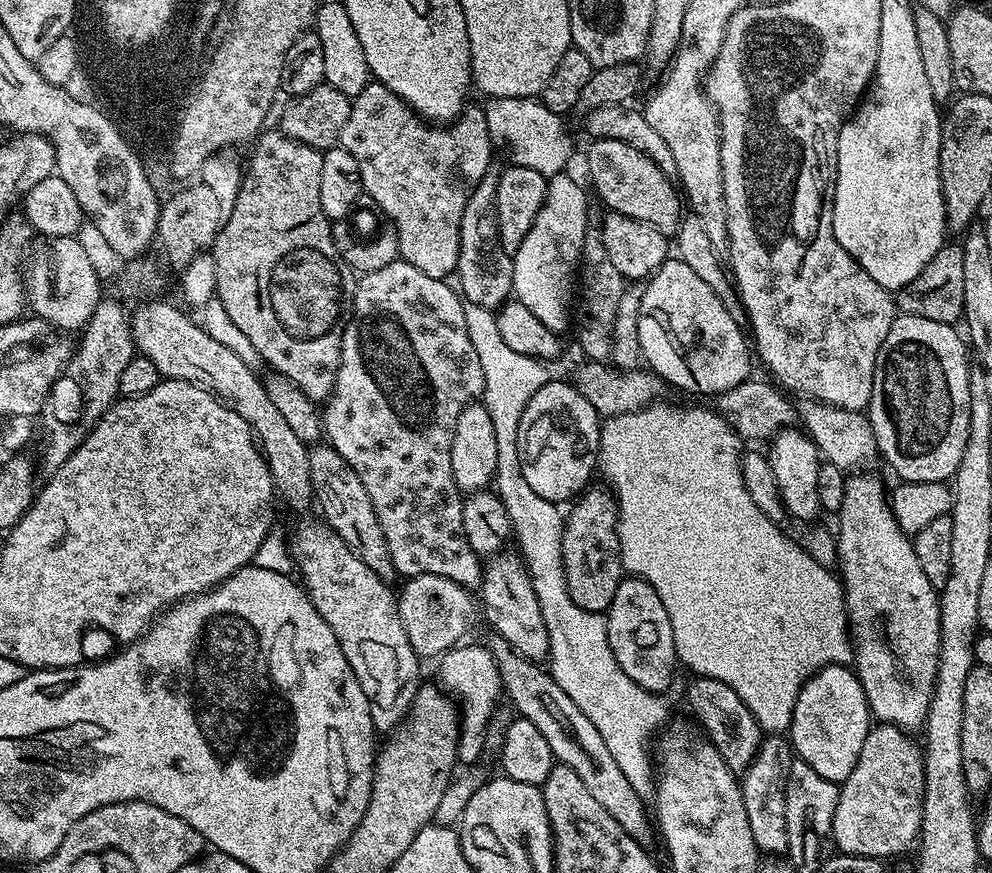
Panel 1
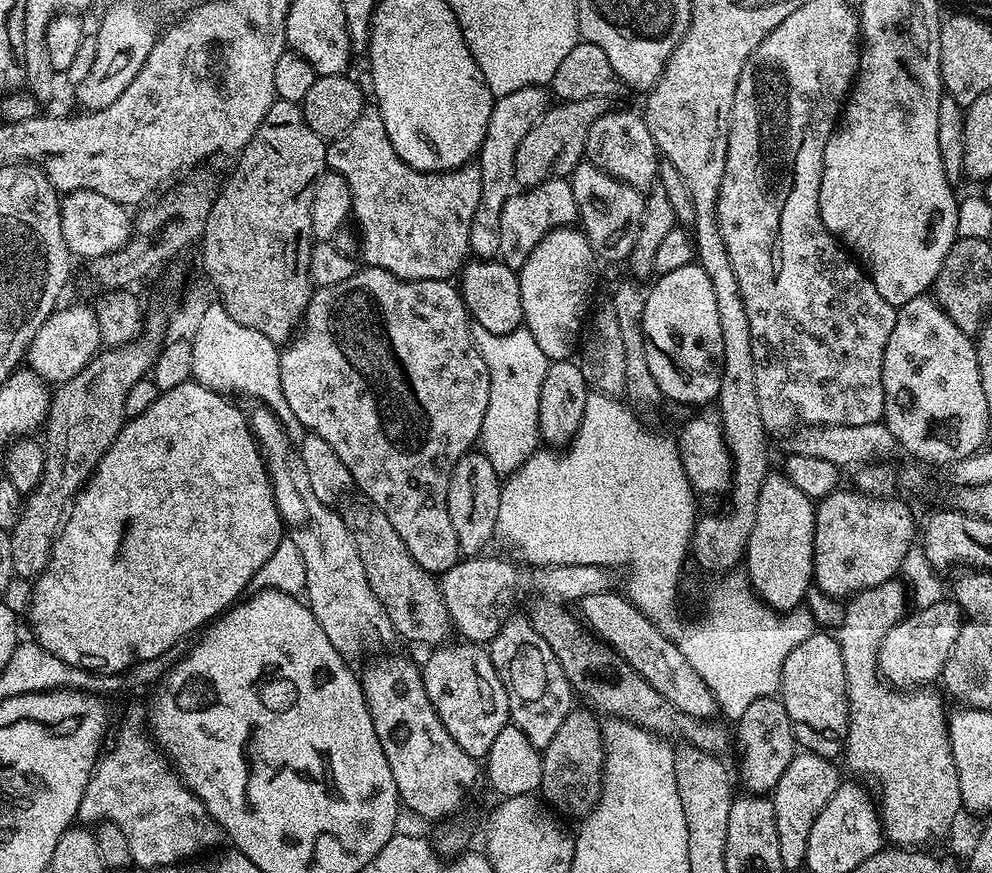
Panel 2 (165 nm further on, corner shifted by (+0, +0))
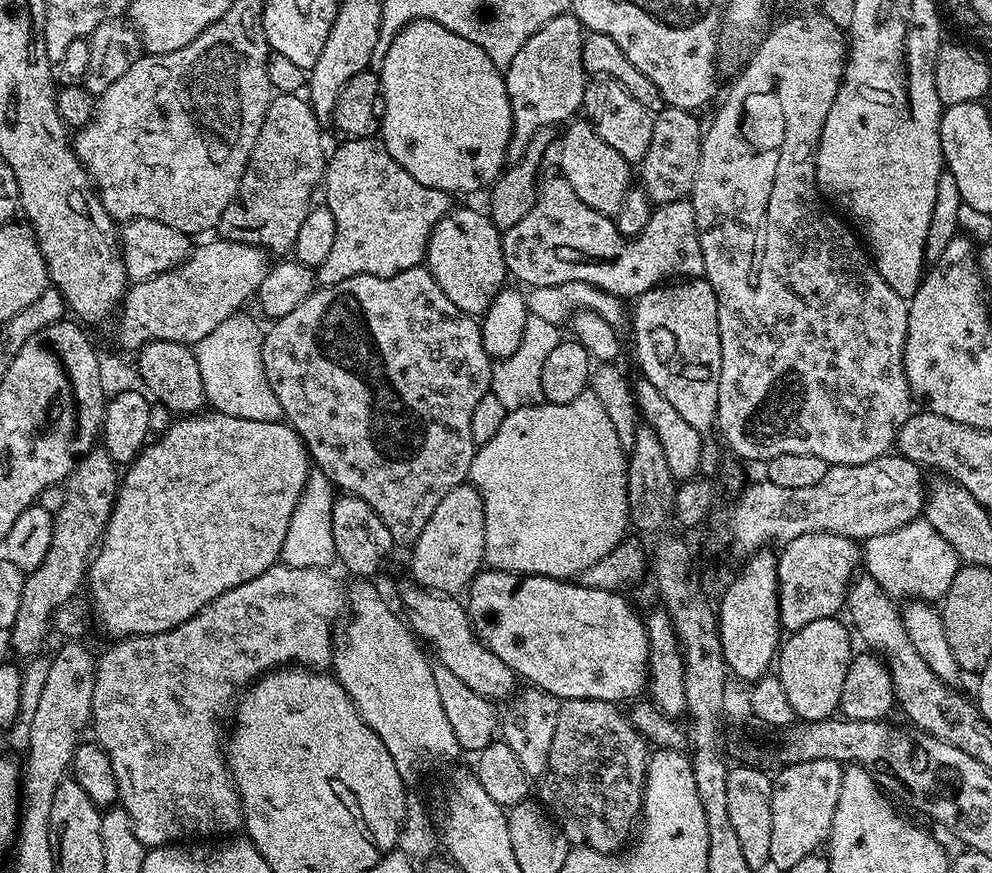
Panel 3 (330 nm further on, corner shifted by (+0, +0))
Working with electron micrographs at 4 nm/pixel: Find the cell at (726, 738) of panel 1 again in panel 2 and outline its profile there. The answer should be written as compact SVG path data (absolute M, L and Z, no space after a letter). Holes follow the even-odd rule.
M609 590L602 594L590 594L590 598L579 601L578 612L583 623L625 659L654 690L658 690L658 694L662 694L666 702L670 702L682 714L711 721L718 709L710 686L706 686L698 670L694 670L694 666L686 662L682 650L678 650L678 646L674 646L674 642L670 642L670 638L666 638L666 634L662 634L662 630L658 630L658 626L654 626L654 622L650 622L646 614L642 614L642 610L634 607L627 595L617 592Z

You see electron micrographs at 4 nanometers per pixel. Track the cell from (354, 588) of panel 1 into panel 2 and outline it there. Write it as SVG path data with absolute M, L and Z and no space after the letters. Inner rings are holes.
M379 656L372 658L377 660L369 659L363 665L365 668L364 672L362 671L362 683L366 706L374 722L374 734L378 734L378 742L382 742L382 754L386 754L386 762L390 762L390 774L394 774L394 786L400 792L400 803L407 811L409 808L414 815L421 816L424 820L447 820L463 809L460 807L467 802L476 779L479 776L481 779L481 769L480 772L476 769L478 760L466 754L447 733L442 719L427 697L426 686L421 676L421 665L407 660L404 656Z

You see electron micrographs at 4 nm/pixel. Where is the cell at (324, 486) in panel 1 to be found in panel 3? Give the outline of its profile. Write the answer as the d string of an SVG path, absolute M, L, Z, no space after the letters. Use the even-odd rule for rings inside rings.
M405 578L400 584L400 604L408 611L407 623L417 637L426 644L428 642L427 647L434 656L436 651L435 659L438 664L450 670L466 686L489 700L507 701L518 684L516 673L510 670L510 666L506 666L506 662L502 662L502 658L498 658L498 654L494 654L494 650L490 650L480 641L468 620L467 607L456 600L459 599L455 595L423 588L411 578Z

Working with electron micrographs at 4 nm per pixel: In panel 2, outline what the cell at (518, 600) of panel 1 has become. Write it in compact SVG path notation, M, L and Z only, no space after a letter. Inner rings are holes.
M512 616L501 623L498 634L486 649L509 698L510 723L522 730L535 748L542 750L550 746L562 722L574 711L574 691L546 638L534 630L531 619Z

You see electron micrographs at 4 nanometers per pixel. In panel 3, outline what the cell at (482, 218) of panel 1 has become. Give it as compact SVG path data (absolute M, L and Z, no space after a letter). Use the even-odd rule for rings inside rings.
M565 14L550 18L542 30L526 38L526 46L522 46L522 50L514 54L514 62L503 69L506 94L510 98L512 111L509 157L519 158L526 150L528 139L538 130L563 125L579 113L576 111L580 104L585 103L586 73L582 66L582 42L585 35L585 29L577 16Z

